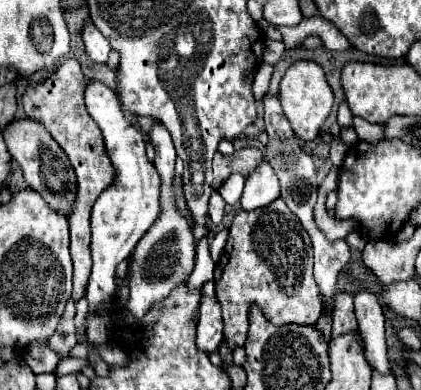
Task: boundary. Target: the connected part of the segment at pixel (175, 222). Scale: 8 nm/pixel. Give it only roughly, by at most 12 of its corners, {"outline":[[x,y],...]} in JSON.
{"outline":[[153,124],[149,140],[161,174],[161,214],[129,264],[135,320],[189,278],[193,232],[173,200],[175,146]]}

